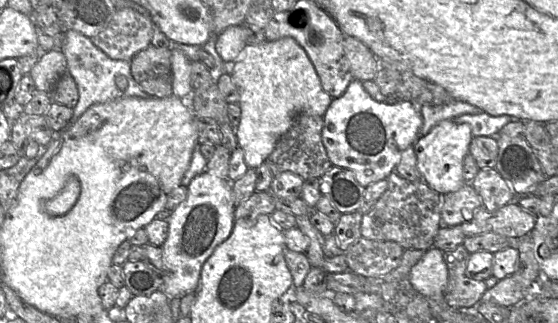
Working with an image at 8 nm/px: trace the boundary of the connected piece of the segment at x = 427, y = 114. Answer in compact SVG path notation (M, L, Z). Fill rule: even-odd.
M453 101L445 105L417 105L422 117L420 136L426 135L443 120L452 120L463 114L479 114L480 108L463 101Z

